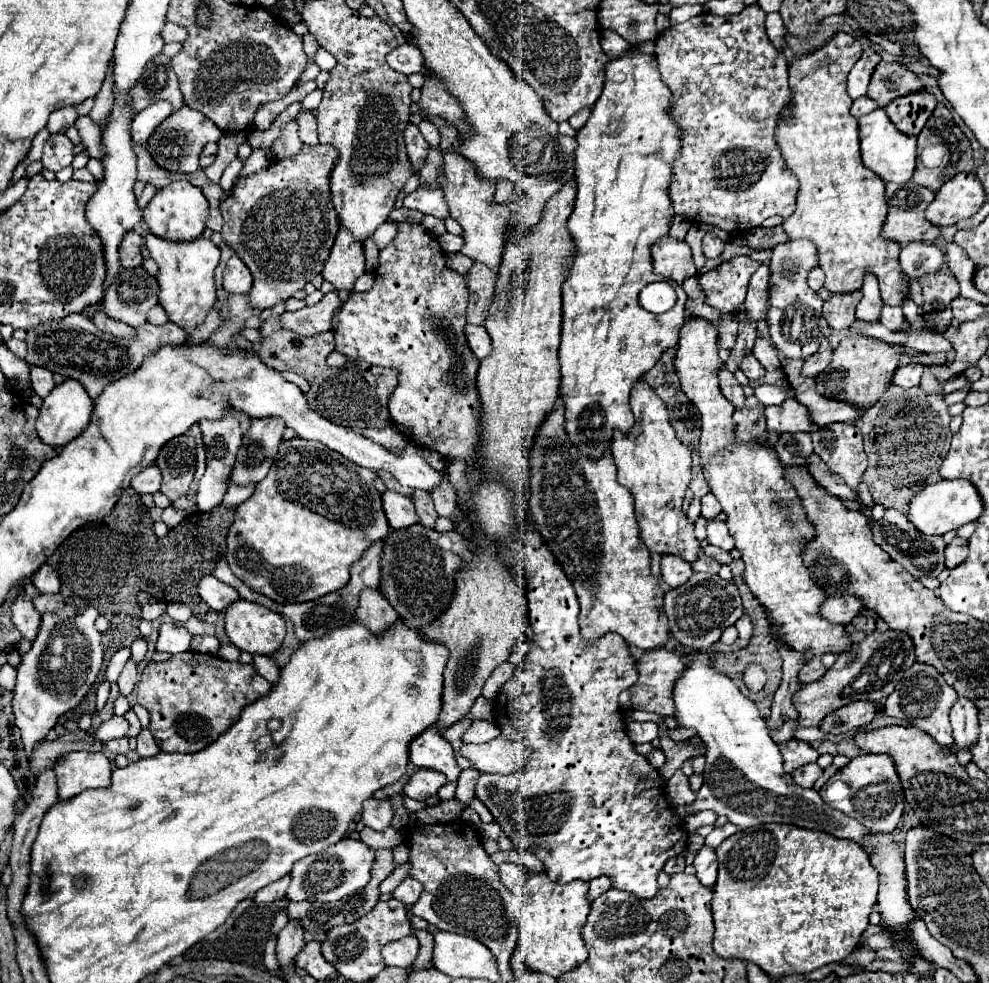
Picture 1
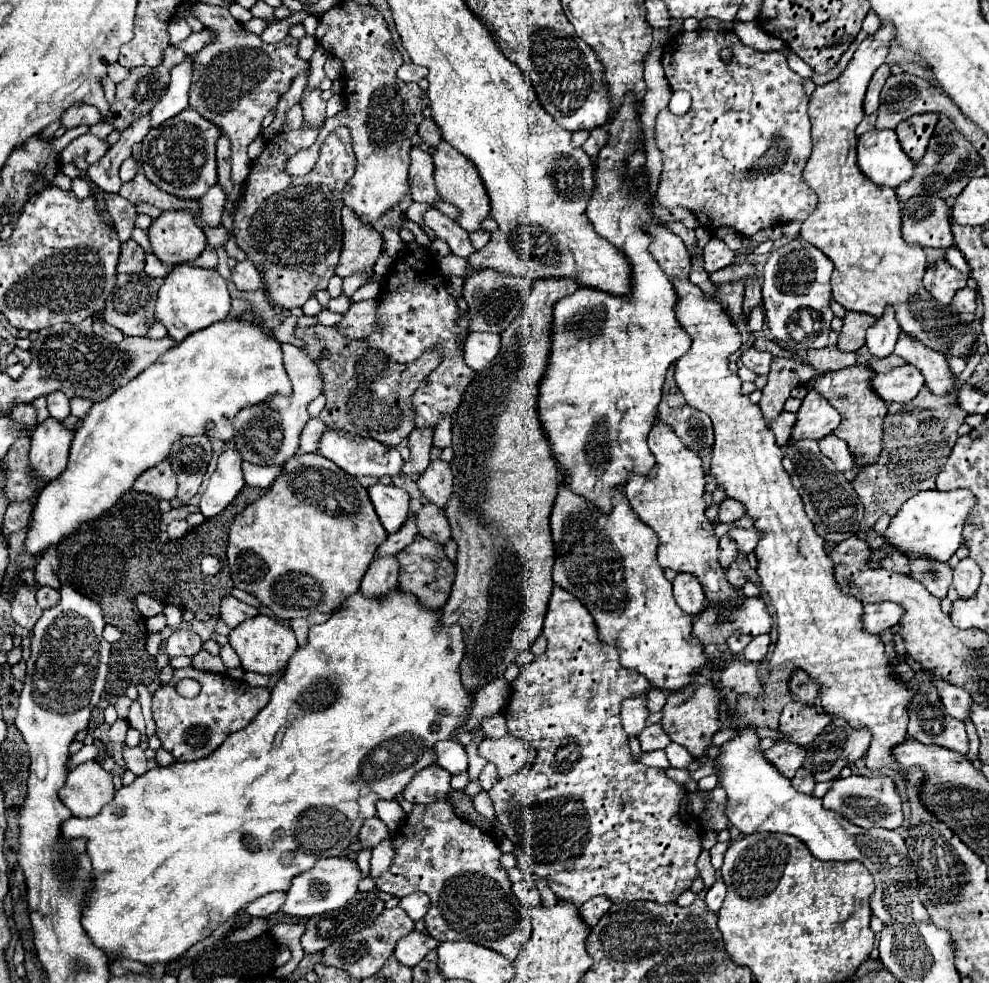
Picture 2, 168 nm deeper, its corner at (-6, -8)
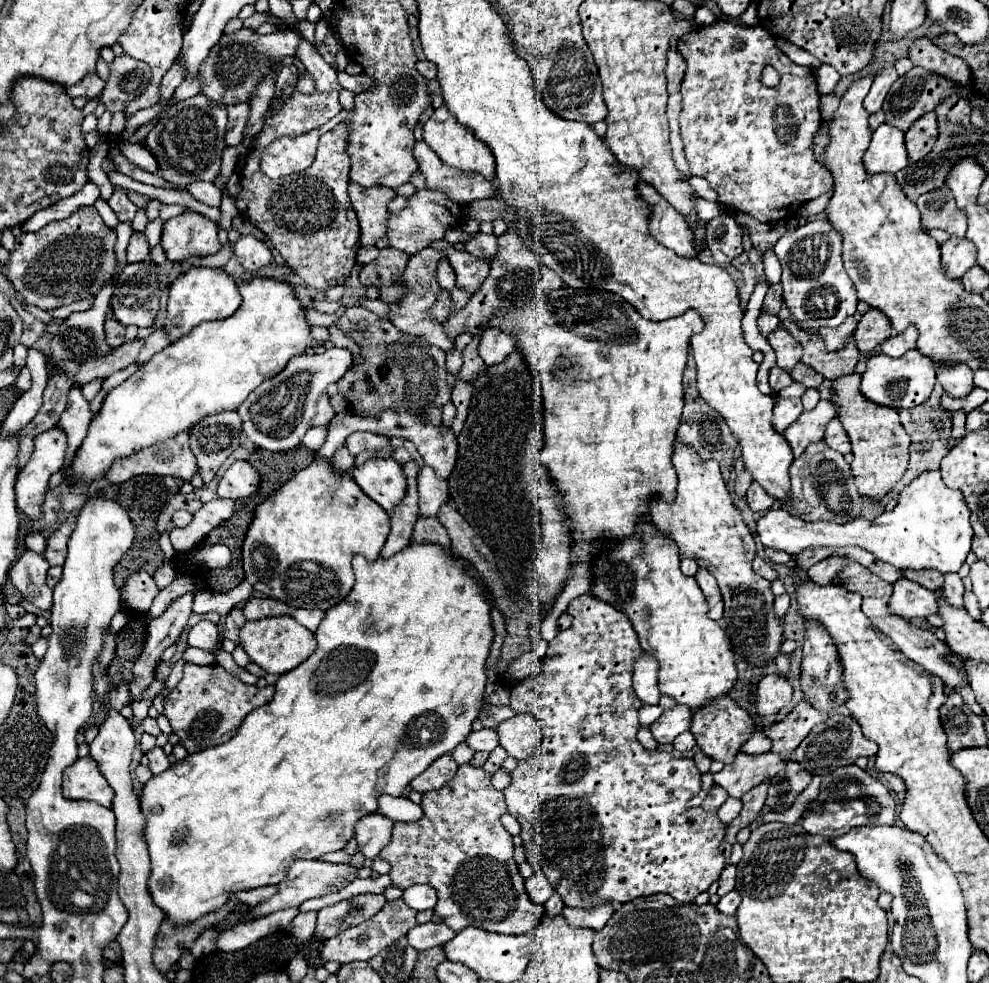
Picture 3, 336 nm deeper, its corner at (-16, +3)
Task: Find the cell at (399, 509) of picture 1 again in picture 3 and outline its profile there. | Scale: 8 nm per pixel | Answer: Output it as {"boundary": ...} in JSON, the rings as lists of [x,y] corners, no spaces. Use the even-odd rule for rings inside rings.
{"boundary":[[[392,457],[368,459],[364,465],[352,471],[352,479],[370,499],[374,499],[388,513],[392,513],[392,509],[404,499],[406,477],[402,473],[402,465],[396,463]]]}

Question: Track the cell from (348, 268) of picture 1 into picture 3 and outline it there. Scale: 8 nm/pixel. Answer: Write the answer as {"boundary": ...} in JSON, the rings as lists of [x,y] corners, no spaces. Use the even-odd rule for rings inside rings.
{"boundary":[[[350,183],[348,197],[360,221],[362,245],[376,245],[376,241],[386,235],[388,203],[394,195],[396,195],[394,189],[388,189],[382,185],[362,187],[362,185]]]}

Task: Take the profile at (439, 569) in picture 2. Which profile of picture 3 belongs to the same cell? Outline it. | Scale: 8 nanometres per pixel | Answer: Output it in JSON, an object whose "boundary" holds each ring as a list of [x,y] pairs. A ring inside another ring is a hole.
{"boundary":[[[418,517],[414,531],[412,531],[412,541],[418,543],[438,543],[446,551],[450,551],[450,537],[438,517]]]}

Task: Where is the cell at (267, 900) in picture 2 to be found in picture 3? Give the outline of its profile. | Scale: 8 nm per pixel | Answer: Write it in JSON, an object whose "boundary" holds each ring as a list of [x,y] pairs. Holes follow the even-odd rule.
{"boundary":[[[268,885],[268,887],[260,887],[260,889],[240,891],[240,893],[236,893],[236,897],[238,897],[242,903],[246,903],[246,905],[252,907],[252,905],[258,905],[260,901],[270,899],[274,893],[276,893],[276,887],[274,887],[274,885]]]}

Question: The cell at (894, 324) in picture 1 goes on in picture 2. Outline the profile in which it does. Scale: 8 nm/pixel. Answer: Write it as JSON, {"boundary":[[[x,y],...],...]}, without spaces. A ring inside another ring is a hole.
{"boundary":[[[900,332],[894,354],[902,356],[908,364],[916,366],[926,378],[926,386],[934,394],[946,394],[952,390],[952,372],[944,354],[926,348],[920,340],[914,340],[906,332]]]}

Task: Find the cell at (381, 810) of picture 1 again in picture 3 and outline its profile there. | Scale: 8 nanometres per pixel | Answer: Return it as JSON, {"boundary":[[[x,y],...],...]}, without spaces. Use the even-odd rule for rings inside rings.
{"boundary":[[[378,813],[362,817],[356,823],[356,831],[354,831],[354,839],[358,841],[358,851],[366,859],[374,859],[380,853],[380,849],[388,845],[392,827],[394,823],[388,821],[388,817],[380,817]]]}

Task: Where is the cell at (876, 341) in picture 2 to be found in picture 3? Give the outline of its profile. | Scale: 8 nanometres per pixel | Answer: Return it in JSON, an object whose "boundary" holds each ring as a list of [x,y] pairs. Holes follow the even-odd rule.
{"boundary":[[[908,327],[902,335],[896,335],[896,337],[890,337],[888,341],[884,341],[880,345],[880,351],[888,357],[902,357],[906,351],[910,349],[916,349],[916,339],[918,339],[918,331],[916,327]]]}

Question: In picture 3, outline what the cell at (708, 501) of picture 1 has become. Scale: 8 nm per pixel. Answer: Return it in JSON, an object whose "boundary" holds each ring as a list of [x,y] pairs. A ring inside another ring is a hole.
{"boundary":[[[754,481],[750,487],[748,487],[748,493],[746,493],[746,499],[748,499],[748,505],[752,511],[760,513],[760,511],[768,511],[772,507],[772,503],[776,501],[774,497],[768,497],[768,493]]]}

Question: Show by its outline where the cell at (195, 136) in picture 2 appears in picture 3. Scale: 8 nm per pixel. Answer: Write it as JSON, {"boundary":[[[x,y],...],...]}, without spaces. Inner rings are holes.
{"boundary":[[[202,93],[174,103],[146,137],[146,147],[158,159],[160,175],[184,189],[192,181],[214,181],[220,171],[226,131],[226,105],[208,101]]]}

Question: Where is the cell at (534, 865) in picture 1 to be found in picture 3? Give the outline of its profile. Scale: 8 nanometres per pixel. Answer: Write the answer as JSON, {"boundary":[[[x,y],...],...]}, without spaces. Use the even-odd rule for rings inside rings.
{"boundary":[[[552,895],[550,897],[550,901],[544,905],[544,911],[550,915],[550,917],[556,917],[556,915],[560,915],[562,913],[562,909],[564,909],[564,903],[560,901],[560,895]]]}

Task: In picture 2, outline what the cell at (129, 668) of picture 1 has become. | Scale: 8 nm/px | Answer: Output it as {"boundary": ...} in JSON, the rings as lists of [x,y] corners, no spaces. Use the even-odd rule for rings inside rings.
{"boundary":[[[132,700],[130,714],[128,714],[128,722],[130,722],[136,730],[144,732],[144,718],[142,718],[142,710],[140,710],[140,702],[138,702],[138,700]]]}

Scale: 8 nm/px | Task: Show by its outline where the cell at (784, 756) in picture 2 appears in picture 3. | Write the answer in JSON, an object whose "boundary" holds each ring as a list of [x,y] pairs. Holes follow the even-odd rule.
{"boundary":[[[772,751],[758,757],[738,753],[734,763],[724,765],[724,769],[714,775],[714,783],[724,787],[730,797],[742,797],[746,791],[760,785],[760,781],[772,779],[784,765],[786,763]]]}

